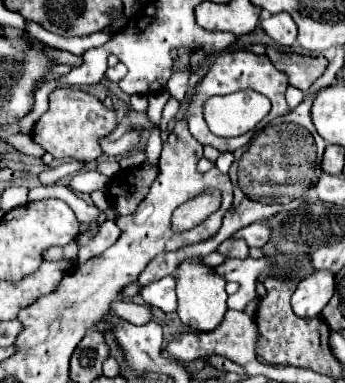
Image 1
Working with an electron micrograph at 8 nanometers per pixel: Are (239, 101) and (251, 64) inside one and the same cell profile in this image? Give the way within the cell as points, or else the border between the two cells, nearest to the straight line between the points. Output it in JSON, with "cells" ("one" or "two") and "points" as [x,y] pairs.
{"cells":"two","points":[[212,98],[214,95],[229,95],[241,90],[251,88],[251,90],[256,90],[259,94],[266,96],[269,100]]}

